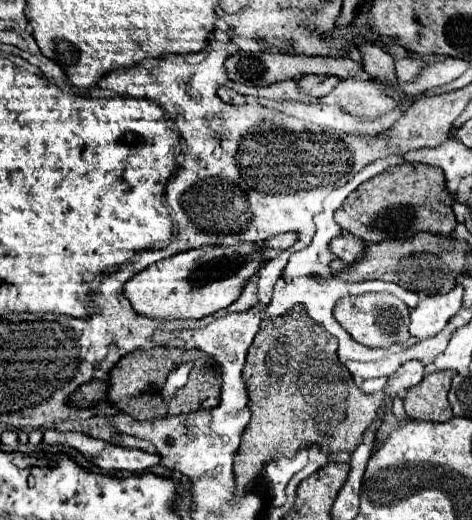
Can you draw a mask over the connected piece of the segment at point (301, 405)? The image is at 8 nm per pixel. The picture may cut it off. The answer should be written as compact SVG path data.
M299 308L261 324L243 370L243 378L249 386L251 422L241 438L241 450L235 462L237 496L247 490L247 484L263 464L277 458L275 454L291 458L299 448L309 444L319 444L321 450L329 454L353 452L361 442L365 428L377 418L381 406L387 408L387 414L377 432L377 444L381 444L393 428L405 422L395 420L391 414L391 400L385 398L383 392L363 394L335 354L337 338Z

